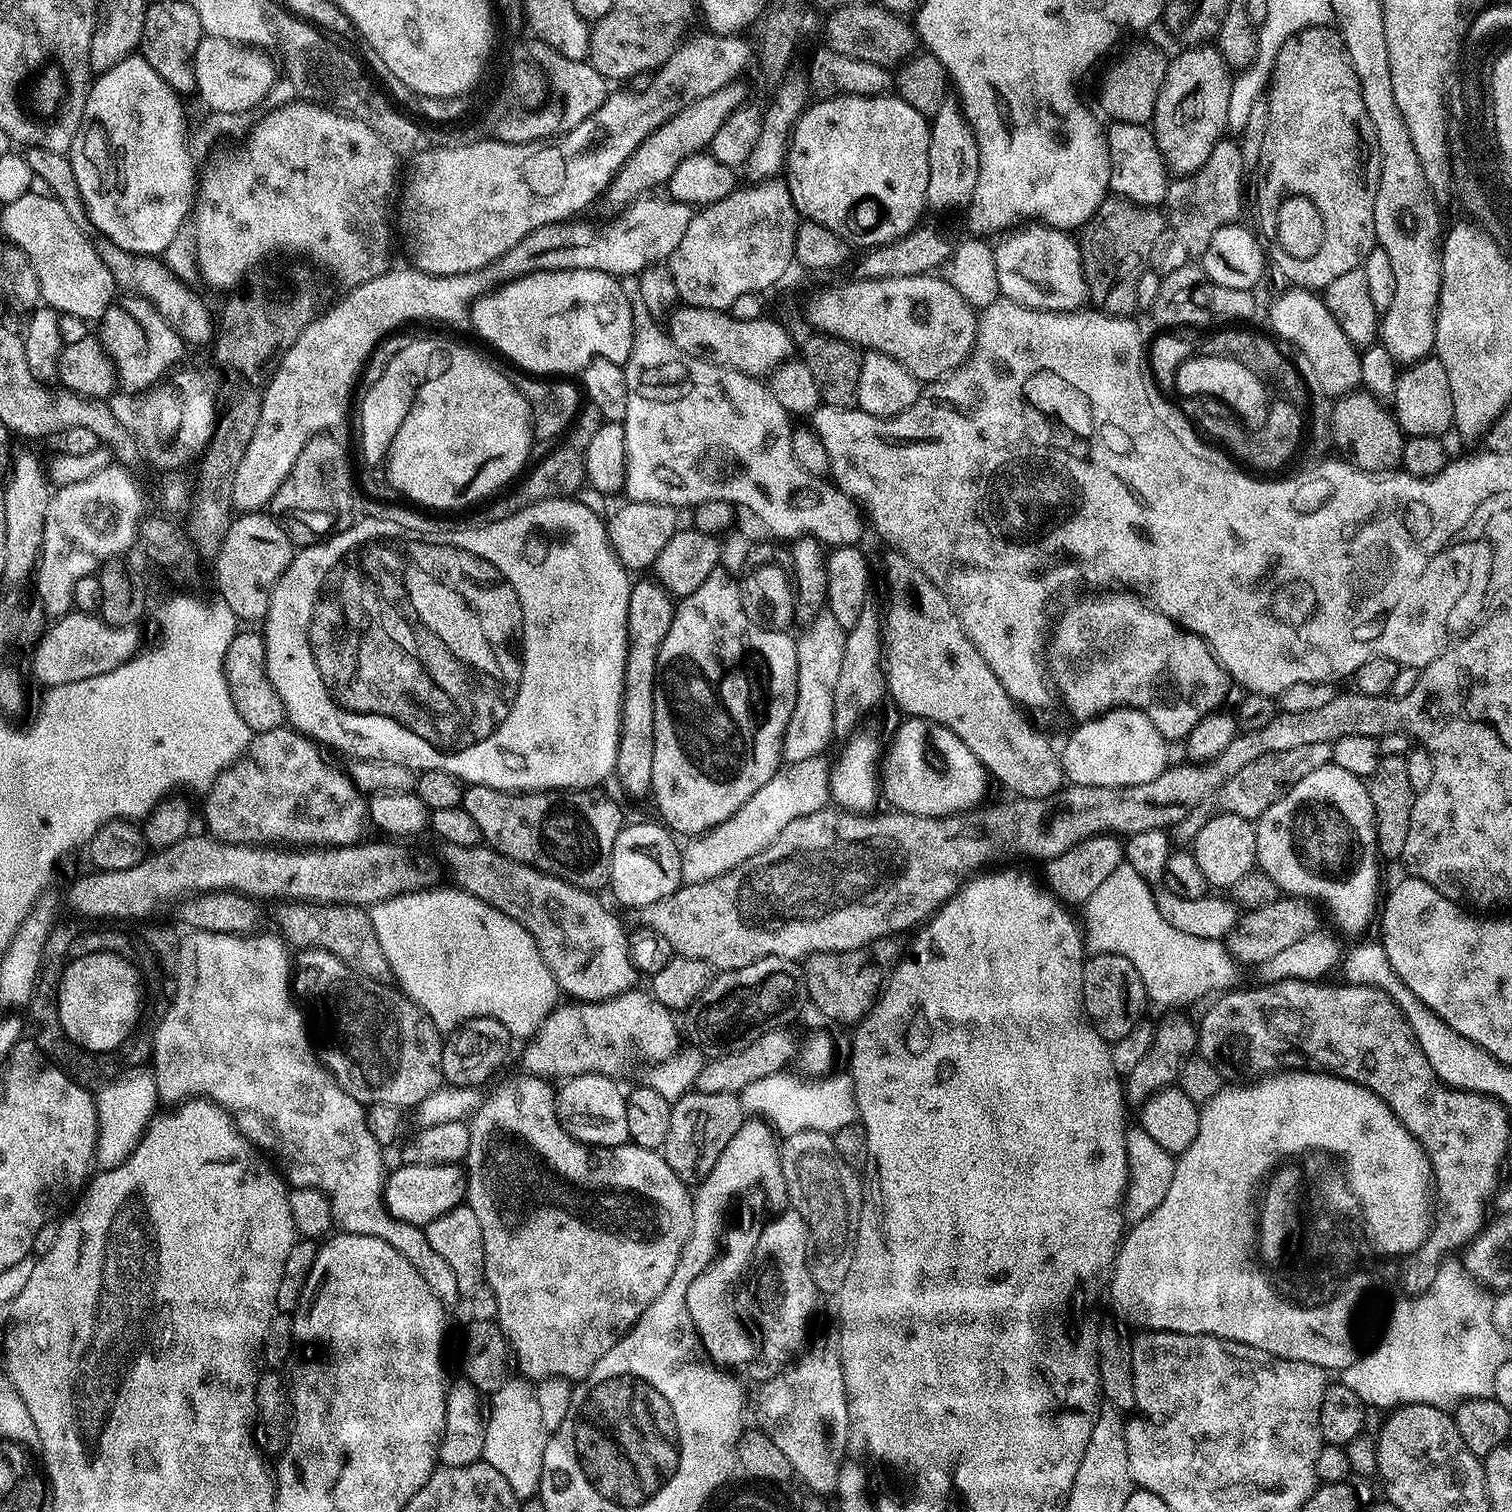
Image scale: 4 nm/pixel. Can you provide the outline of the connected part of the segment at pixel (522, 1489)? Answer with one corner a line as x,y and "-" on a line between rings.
509,1378
490,1396
483,1459
495,1463
506,1482
510,1482
510,1490
514,1490
517,1498
532,1498
540,1491
545,1439
546,1427
535,1387
523,1378

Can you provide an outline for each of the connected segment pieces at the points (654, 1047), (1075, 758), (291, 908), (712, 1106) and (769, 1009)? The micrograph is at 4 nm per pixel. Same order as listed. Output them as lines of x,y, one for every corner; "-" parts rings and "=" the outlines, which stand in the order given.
640,991
624,992
611,1000
564,1002
568,1004
553,1008
536,1035
525,1043
523,1071
541,1078
571,1078
587,1072
620,1078
639,1060
645,1060
648,1066
671,1060
681,1047
680,1036
682,1040
681,1029
676,1029
672,1017
675,1015
647,991
=
1112,708
1102,716
1094,716
1091,720
1077,723
1075,727
1064,744
1064,752
1062,748
1059,753
1064,778
1068,784
1129,788
1158,778
1158,774
1162,774
1164,769
1169,767
1167,762
1169,741
1156,729
1146,712
1140,712
1136,708
=
280,902
275,905
279,931
293,949
318,951
339,958
348,969
376,982
389,983
392,967
378,942
371,915
354,904
306,904
=
693,1090
675,1101
671,1110
670,1126
662,1147
664,1161
680,1180
702,1181
708,1177
710,1170
714,1170
718,1158
722,1158
722,1150
726,1150
730,1138
734,1138
744,1125
745,1108
740,1104
737,1093
706,1094
=
767,956
766,958
758,958
758,962
750,962
750,966
742,966
738,970
730,970
729,972
720,972
713,975
711,982
706,986
706,990
702,990
702,994
693,1004
686,1010
688,1016
688,1032
686,1028
686,1036
690,1039
691,1047
699,1048
701,1052
707,1054
709,1057
722,1056
726,1052
737,1052
743,1048
748,1048
750,1042
754,1042
762,1034
772,1032
775,1028
783,1028
791,1025
791,1020
803,1010
804,1004
808,1000
808,981
804,975
803,967
797,961
787,960
781,956

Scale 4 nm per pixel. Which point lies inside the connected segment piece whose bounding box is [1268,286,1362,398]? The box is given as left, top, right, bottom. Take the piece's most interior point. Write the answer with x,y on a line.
1331,367

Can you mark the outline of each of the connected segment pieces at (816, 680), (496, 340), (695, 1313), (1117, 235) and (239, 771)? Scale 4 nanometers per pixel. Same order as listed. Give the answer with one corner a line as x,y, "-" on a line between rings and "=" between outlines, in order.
821,614
801,632
804,633
796,640
796,701
790,714
790,722
786,722
782,753
783,759
789,764
827,753
828,743
834,740
834,688
841,671
846,629
838,626
832,616
=
571,268
570,270
558,270
557,272
531,272
525,276
519,276
518,279
511,281
485,296
479,296
473,302
470,309
470,324
476,332
488,344
493,344
502,355
508,360
516,360
516,364
528,374
535,374
540,378
556,378
561,374
572,374
568,372
583,373
584,368
592,360
609,360
618,365
624,365
628,361
628,355
632,349
632,308
628,304
628,293
625,285
617,277
599,272
593,268
=
750,1190
741,1197
741,1202
736,1224
733,1227
731,1225
725,1231
722,1240
723,1250
706,1271
703,1271
698,1278
694,1278
687,1287
686,1294
687,1310
697,1328
705,1352
728,1368
747,1367
759,1352
759,1343
755,1333
750,1328
748,1330
747,1323
742,1321
738,1296
737,1293
734,1294
734,1290
736,1288
737,1291
737,1285
743,1281
751,1269
758,1238
761,1236
764,1225
761,1210
765,1209
766,1198
761,1191
=
1115,194
1104,197
1078,236
1086,296
1099,311
1125,318
1137,311
1138,278
1147,269
1149,254
1165,229
1163,211
1143,208
=
288,726
255,733
248,744
248,749
221,776
216,777
211,788
207,789
205,796
208,797
204,800
204,824
208,827
205,828
207,835
227,844
259,844
261,846
351,846
357,843
363,837
360,835
363,834
364,827
367,829
370,824
365,793
356,787
356,783
352,781
347,771
340,769
339,772
338,769
327,764
319,751
321,752
321,749
311,739

